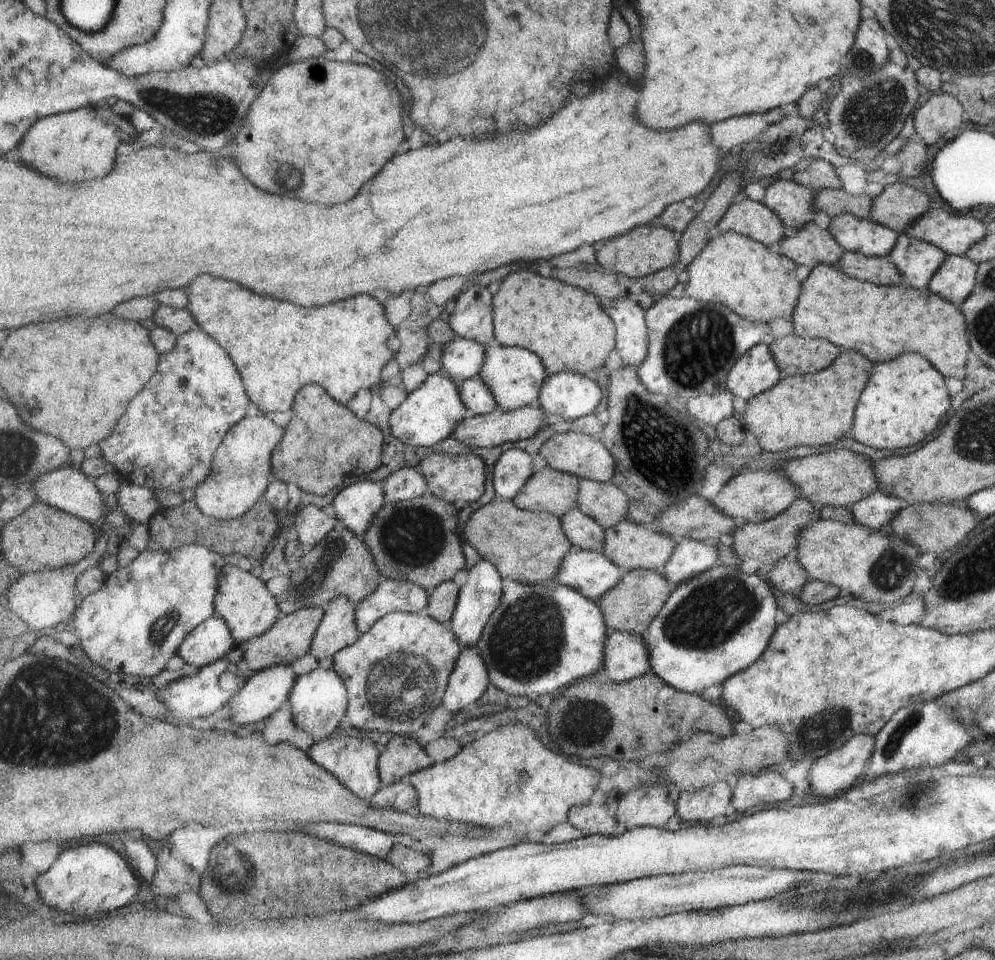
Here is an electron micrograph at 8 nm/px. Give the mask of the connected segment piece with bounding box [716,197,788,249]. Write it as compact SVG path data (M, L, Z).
M739 197L733 201L716 222L721 233L733 231L774 249L788 233L776 214L757 201Z

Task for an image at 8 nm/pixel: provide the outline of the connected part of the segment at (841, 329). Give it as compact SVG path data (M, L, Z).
M818 264L811 268L805 281L800 282L800 293L796 300L791 323L793 335L804 339L823 338L835 346L857 350L865 358L875 362L893 360L905 352L921 354L942 376L962 380L965 376L967 352L970 350L965 332L965 321L957 306L945 299L937 298L937 310L929 308L929 292L925 293L903 284L901 286L873 286L867 281L858 281L835 268Z

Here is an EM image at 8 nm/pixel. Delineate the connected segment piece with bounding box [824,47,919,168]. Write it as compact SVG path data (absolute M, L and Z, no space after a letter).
M889 48L887 60L877 70L861 75L853 76L853 73L841 72L840 90L836 93L831 102L826 102L824 109L827 114L828 128L834 136L834 151L848 161L855 161L864 168L870 168L878 153L885 145L893 142L903 126L903 122L915 109L915 102L919 98L917 81L914 72L907 67L906 54L899 48Z

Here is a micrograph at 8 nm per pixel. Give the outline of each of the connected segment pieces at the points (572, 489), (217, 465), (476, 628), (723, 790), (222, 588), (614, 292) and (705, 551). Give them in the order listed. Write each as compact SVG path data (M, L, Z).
M545 466L512 500L520 509L532 513L549 513L562 518L578 508L581 479L573 473Z
M261 414L259 418L245 418L237 428L229 431L216 452L212 474L195 488L193 501L208 517L219 520L238 519L255 504L262 502L273 478L272 454L284 439L285 430Z
M481 559L471 570L468 579L460 588L457 608L449 623L457 640L465 647L475 647L484 635L485 627L492 618L492 614L500 607L504 596L504 578L497 567L488 560Z
M725 780L715 781L701 791L681 790L676 809L687 822L709 824L712 818L733 814L732 790Z
M229 561L220 570L216 612L226 620L237 644L264 635L282 617L279 600L272 595L268 586L259 577L256 578L251 572Z
M565 268L565 270L555 270L553 278L565 280L565 284L573 284L577 288L592 292L604 303L611 302L617 297L625 297L629 293L625 285L619 282L617 274L608 275L597 269Z
M678 537L676 550L673 551L671 560L662 569L656 569L655 572L679 586L692 576L712 569L715 566L715 560L717 560L715 548L705 546L705 542L695 542L689 537Z

